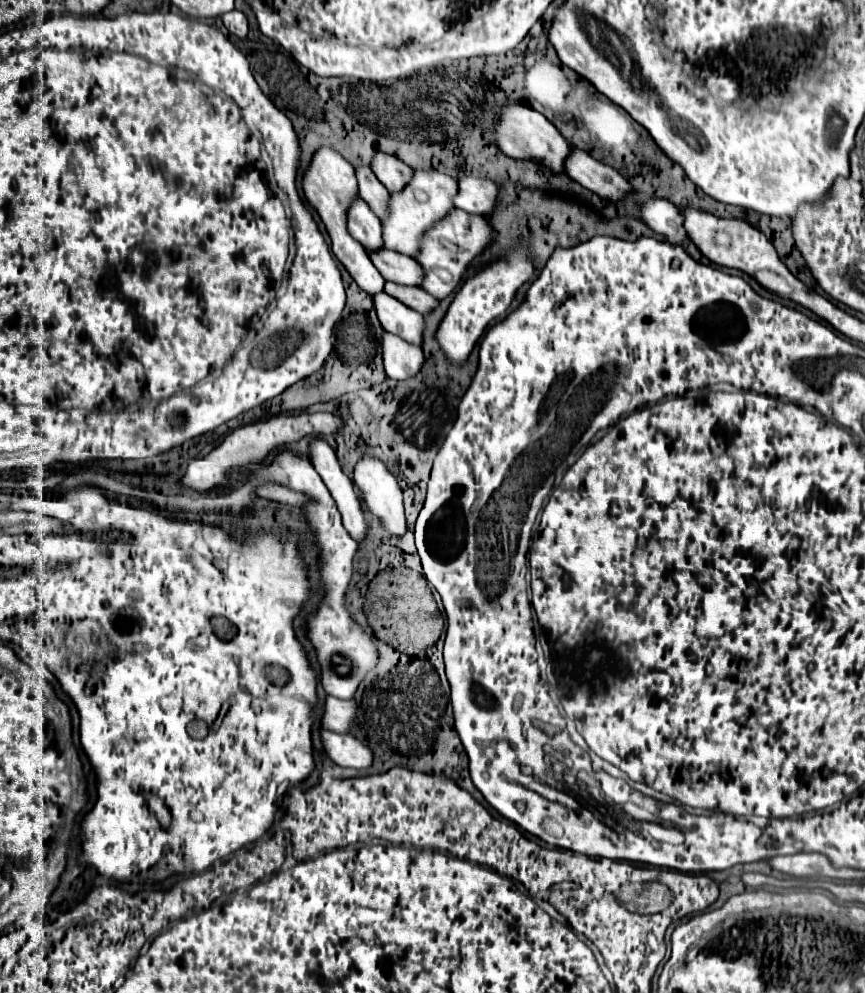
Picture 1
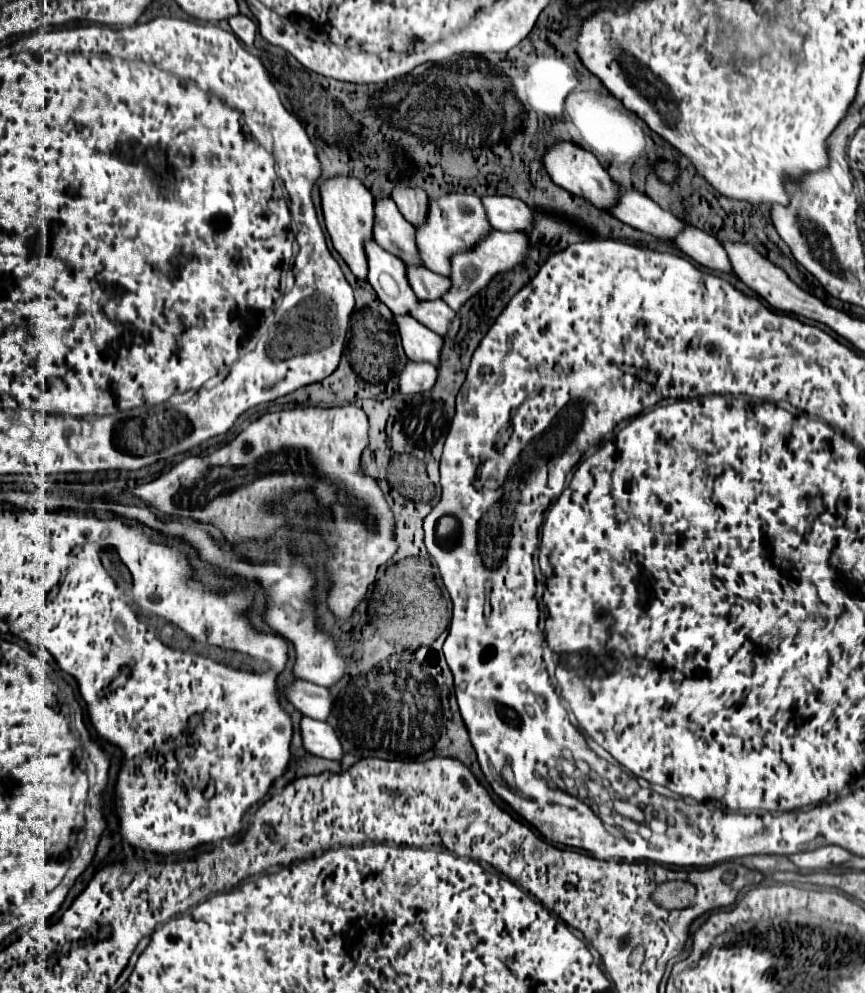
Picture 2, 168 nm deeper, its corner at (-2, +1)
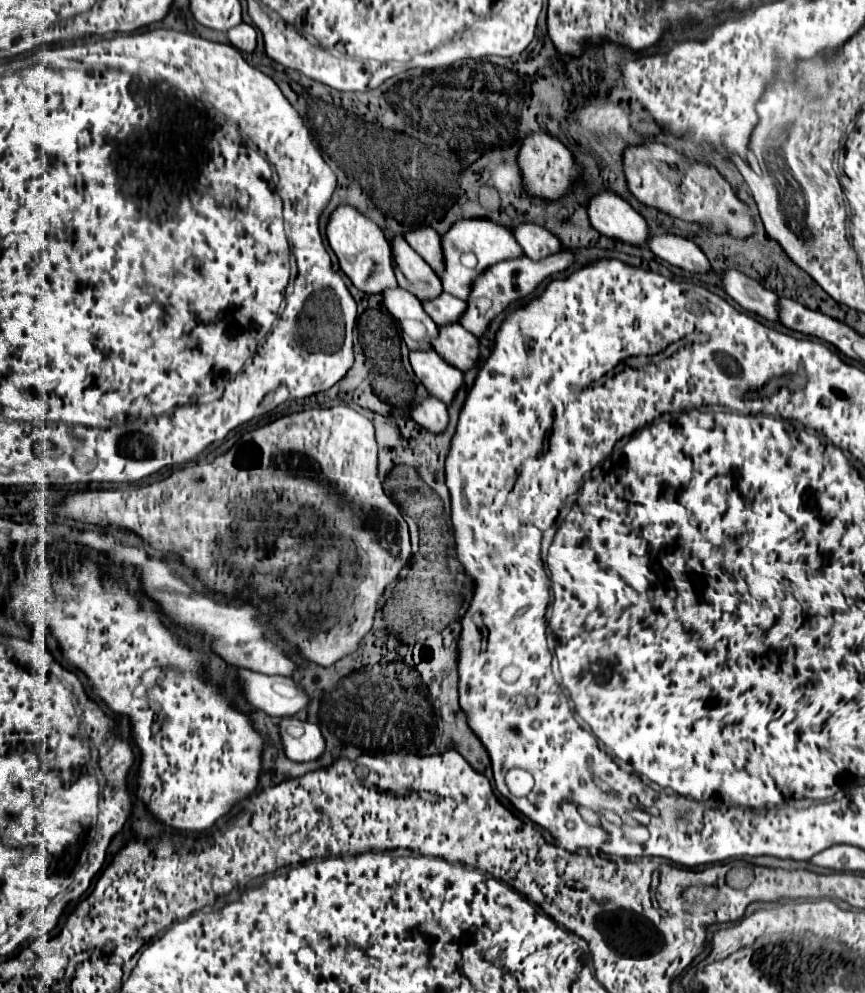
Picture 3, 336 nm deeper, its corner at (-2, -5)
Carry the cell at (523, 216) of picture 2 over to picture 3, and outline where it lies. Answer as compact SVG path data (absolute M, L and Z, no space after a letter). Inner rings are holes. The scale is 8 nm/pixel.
M514 224L510 232L522 246L524 254L532 260L540 260L542 256L560 252L560 240L556 240L556 236L552 236L546 228L540 228L538 224Z

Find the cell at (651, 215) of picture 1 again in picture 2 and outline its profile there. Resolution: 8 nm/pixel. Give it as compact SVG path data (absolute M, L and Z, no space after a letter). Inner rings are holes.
M686 222L686 228L676 236L674 244L684 254L688 254L692 260L696 260L698 264L702 264L710 270L718 270L718 272L726 272L730 276L736 276L724 246L716 238L712 238L710 234L696 230L696 226Z

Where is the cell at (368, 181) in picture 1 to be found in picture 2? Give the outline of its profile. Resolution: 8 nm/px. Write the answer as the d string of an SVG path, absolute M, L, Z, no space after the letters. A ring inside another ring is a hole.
M392 200L376 202L376 242L390 252L392 256L400 258L406 266L424 266L420 252L416 248L416 230L410 222L404 222L400 210Z

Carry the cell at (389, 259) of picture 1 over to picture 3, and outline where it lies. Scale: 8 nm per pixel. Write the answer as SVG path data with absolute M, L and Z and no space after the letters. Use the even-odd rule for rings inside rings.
M442 292L440 296L432 298L432 300L424 300L422 302L424 306L424 312L438 324L438 326L444 326L448 322L454 322L458 320L458 316L464 312L466 308L466 302L448 294L448 292Z

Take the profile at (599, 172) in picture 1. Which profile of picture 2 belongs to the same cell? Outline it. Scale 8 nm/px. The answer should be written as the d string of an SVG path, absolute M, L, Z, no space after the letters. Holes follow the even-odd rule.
M624 190L622 202L618 202L616 208L612 208L612 214L624 224L662 240L674 240L676 234L684 230L682 220L662 210L646 194L640 194L636 190Z

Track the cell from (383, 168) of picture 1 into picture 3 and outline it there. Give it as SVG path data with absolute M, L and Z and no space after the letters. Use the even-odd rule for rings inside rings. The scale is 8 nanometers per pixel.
M424 226L424 228L412 228L412 232L408 232L408 236L404 238L432 266L432 270L440 274L442 270L440 234L432 226Z

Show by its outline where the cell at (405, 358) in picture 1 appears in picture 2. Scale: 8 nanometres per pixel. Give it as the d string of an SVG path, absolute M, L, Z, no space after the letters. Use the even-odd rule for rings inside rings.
M408 362L400 372L400 392L402 394L422 394L430 392L436 384L438 372L432 364Z

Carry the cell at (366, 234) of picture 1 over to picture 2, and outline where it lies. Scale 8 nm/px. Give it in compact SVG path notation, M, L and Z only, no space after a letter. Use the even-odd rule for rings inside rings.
M374 240L368 242L366 254L370 264L368 282L376 290L378 298L394 314L410 316L412 308L418 304L418 298L408 286L404 262L400 262L400 258L388 254L386 250L380 250L380 246L376 246Z

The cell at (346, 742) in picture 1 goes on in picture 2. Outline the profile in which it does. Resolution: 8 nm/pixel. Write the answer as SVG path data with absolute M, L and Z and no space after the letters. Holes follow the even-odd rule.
M302 716L300 720L300 734L302 734L302 746L308 754L328 758L328 760L340 760L342 758L342 746L336 738L336 732L326 722Z

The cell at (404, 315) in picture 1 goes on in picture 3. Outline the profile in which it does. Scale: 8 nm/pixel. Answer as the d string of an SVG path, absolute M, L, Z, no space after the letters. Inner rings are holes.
M434 348L410 352L410 364L432 396L444 400L446 404L452 402L462 384L462 372L456 366L448 364Z

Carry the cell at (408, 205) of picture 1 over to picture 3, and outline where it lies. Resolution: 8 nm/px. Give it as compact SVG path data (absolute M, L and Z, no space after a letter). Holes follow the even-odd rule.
M460 218L442 236L442 256L444 256L442 258L444 272L440 274L442 288L444 288L444 292L450 292L452 296L466 300L468 290L480 272L484 272L488 266L492 266L500 260L514 258L520 254L522 254L522 248L518 246L518 242L514 240L514 236L510 234L508 228L504 228L492 220L484 220L484 218ZM476 258L478 258L478 266L476 266Z

